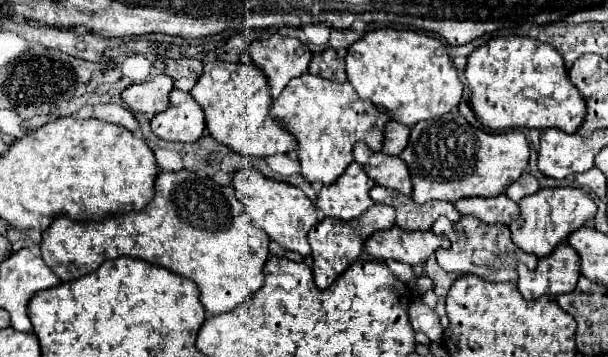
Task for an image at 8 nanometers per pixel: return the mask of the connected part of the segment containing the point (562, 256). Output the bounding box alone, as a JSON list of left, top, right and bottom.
[516,243,580,299]

